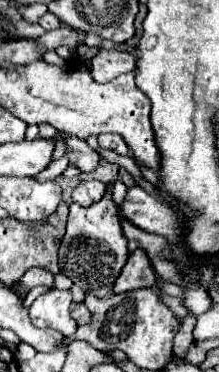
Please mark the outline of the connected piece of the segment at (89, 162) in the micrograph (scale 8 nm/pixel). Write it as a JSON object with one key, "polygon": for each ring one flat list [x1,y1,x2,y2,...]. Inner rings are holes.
{"polygon":[[60,133,64,139,66,139,66,155,70,157,70,163,78,165,84,173,90,173,98,167,100,163,100,155,96,149,92,149,86,141,82,139,76,139,76,137,68,137,68,133]]}

